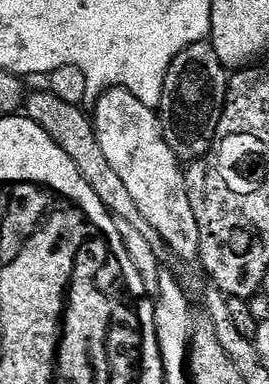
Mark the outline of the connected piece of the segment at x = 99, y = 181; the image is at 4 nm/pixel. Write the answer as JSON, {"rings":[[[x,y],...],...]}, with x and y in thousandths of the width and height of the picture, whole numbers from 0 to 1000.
{"rings":[[[156,229],[145,245],[126,245],[115,255],[108,247],[89,266],[93,305],[149,323],[149,333],[164,333],[164,344],[178,344],[178,354],[193,354],[193,365],[208,365],[208,375],[223,375],[223,385],[238,385],[238,396],[253,396],[268,427],[283,427],[283,438],[297,438],[297,458],[312,458],[312,469],[327,469],[327,479],[342,479],[342,500],[357,500],[357,510],[372,510],[394,544],[428,568],[476,573],[476,581],[491,583],[491,591],[550,625],[550,638],[580,667],[595,677],[613,674],[625,654],[610,630],[595,625],[595,609],[580,604],[580,594],[565,594],[565,583],[550,583],[550,573],[535,573],[535,563],[520,563],[520,552],[506,542],[506,521],[491,521],[461,469],[446,469],[446,458],[431,458],[416,427],[401,427],[401,417],[387,406],[387,385],[372,385],[338,299],[323,289],[316,297],[312,289],[305,276],[253,271],[238,260],[223,260],[223,250],[186,242],[171,229]]]}

